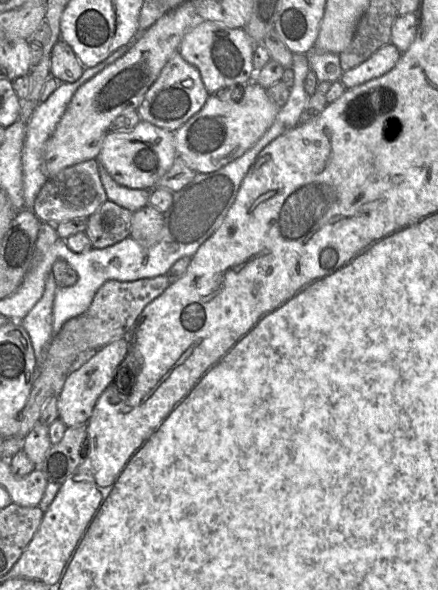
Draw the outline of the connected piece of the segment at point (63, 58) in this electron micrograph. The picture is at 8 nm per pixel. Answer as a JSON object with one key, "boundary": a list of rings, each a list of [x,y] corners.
{"boundary":[[[59,40],[53,47],[50,59],[50,76],[58,82],[73,83],[83,74],[84,67],[73,49],[64,40]]]}

